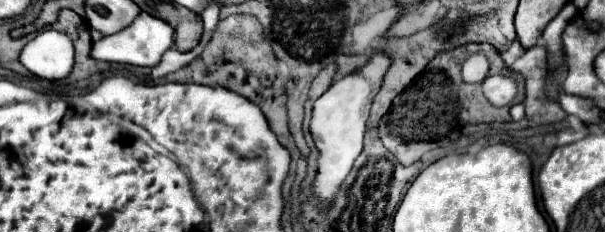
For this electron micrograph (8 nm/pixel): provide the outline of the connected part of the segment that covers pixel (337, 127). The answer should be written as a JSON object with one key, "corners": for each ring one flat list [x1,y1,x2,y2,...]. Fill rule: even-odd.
{"corners":[[382,52,374,54,372,60,358,72,348,74,346,78,334,82,316,102,312,108,310,118,310,134,318,148,318,174,312,182,312,194,322,200,322,204,332,204,336,194,340,192,342,182,352,170,354,160,362,152,362,138,366,132,366,120,370,112,372,98,376,96,382,76,390,66,390,58]]}

